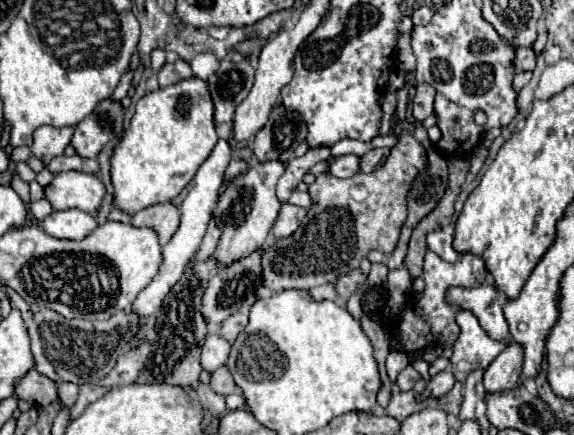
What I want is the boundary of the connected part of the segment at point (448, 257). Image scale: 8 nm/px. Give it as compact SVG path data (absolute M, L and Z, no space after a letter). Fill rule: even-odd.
M434 230L432 234L426 236L426 244L432 252L436 252L444 262L456 262L460 258L460 254L452 248L452 236L442 232L442 230Z

